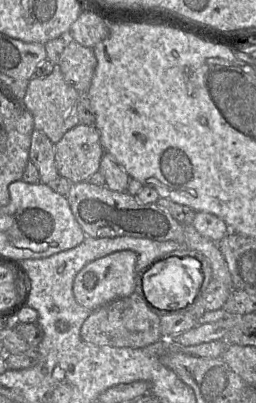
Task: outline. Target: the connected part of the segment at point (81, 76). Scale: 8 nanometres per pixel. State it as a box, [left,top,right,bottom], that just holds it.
[58,40,96,93]

